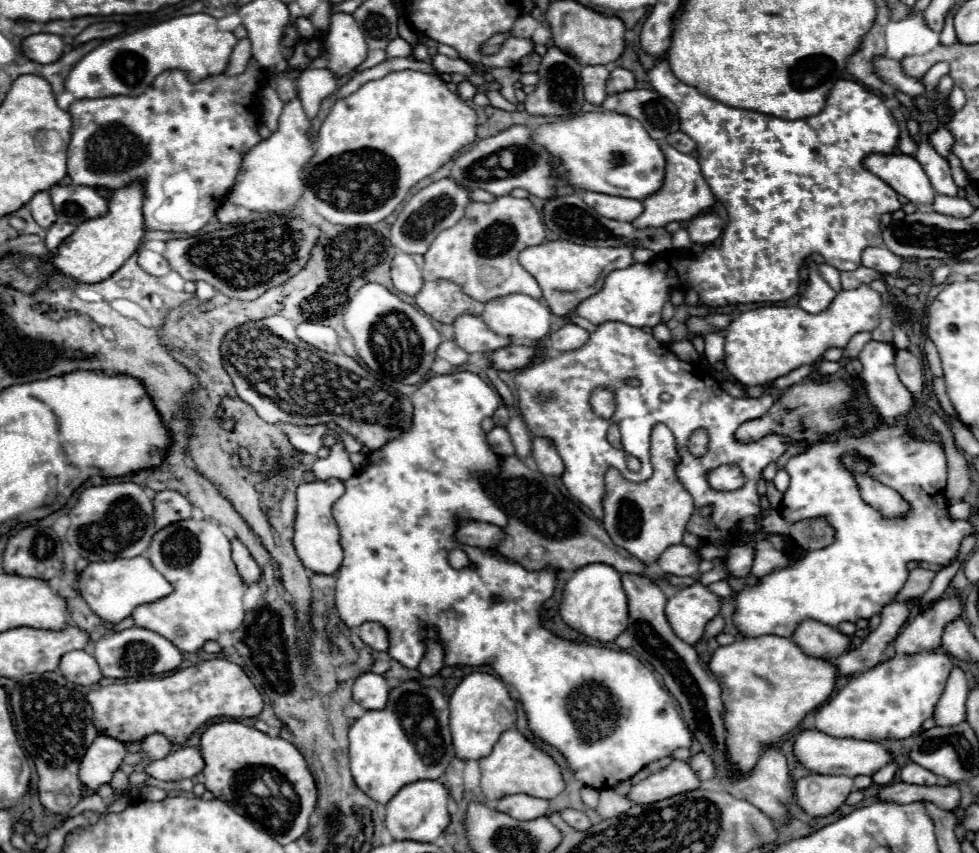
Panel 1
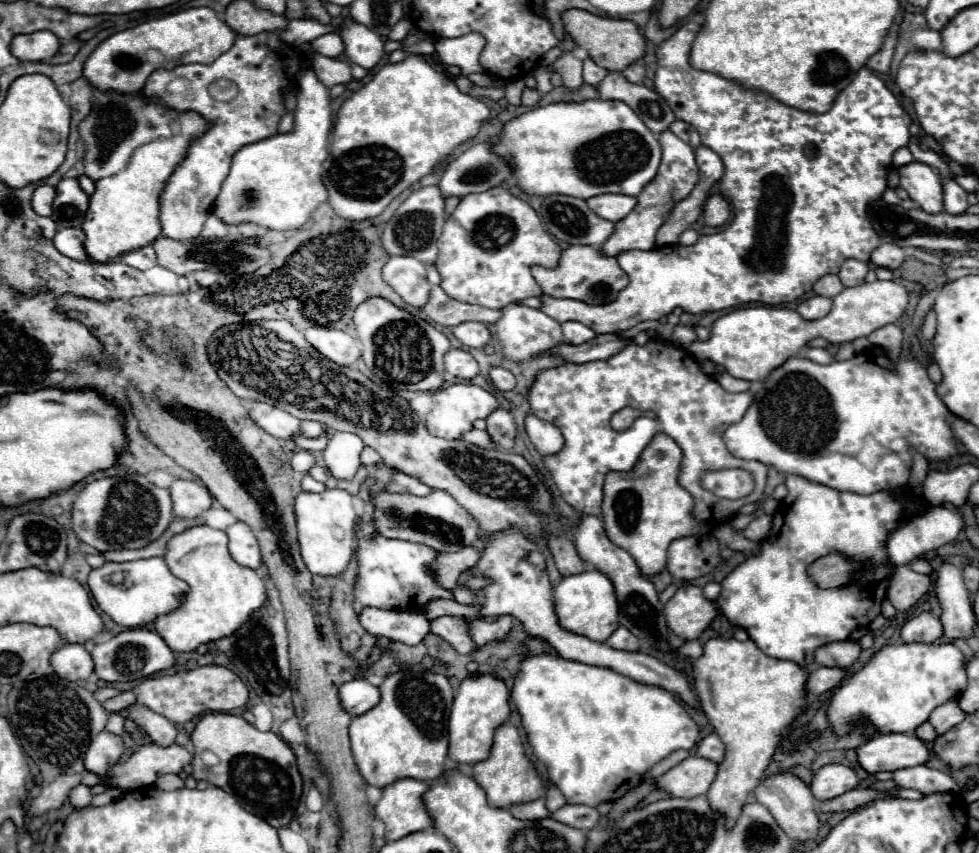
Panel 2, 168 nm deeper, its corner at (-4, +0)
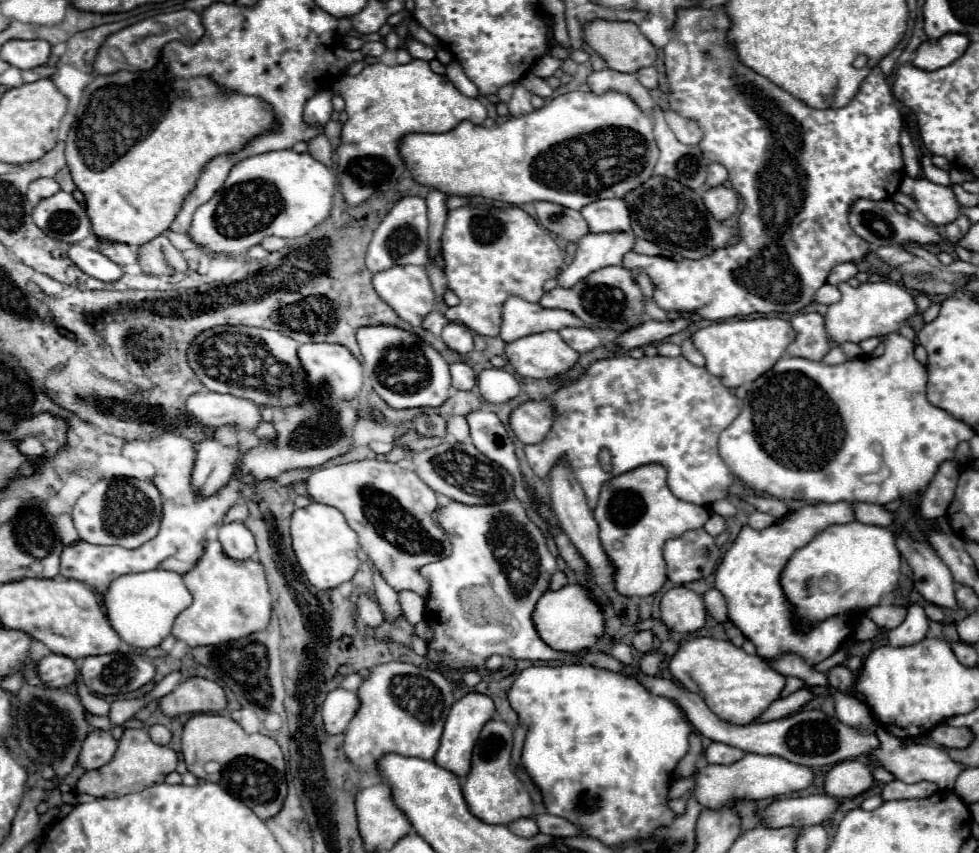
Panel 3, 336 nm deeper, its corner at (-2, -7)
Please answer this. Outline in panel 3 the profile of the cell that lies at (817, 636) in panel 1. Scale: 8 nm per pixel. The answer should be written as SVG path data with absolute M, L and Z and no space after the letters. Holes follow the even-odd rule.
M836 665L836 667L832 667L832 669L826 673L826 677L828 677L828 683L830 683L834 689L838 689L838 691L848 691L850 685L854 683L854 673L852 673L846 665Z

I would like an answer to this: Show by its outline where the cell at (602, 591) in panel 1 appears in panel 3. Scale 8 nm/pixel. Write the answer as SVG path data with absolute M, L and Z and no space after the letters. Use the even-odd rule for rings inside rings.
M580 583L566 585L558 591L546 591L534 609L534 625L542 641L564 653L578 653L594 647L594 643L604 637L606 615L602 605L592 597L590 589Z

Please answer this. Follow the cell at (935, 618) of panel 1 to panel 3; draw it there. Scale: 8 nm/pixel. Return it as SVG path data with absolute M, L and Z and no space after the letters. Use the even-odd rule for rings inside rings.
M910 605L906 619L902 621L902 625L898 625L888 633L888 639L892 647L906 647L926 639L928 629L930 629L930 621L924 609L920 605Z

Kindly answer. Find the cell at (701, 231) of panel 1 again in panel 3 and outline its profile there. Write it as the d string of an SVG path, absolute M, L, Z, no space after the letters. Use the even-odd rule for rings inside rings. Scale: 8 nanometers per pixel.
M724 185L712 187L712 189L704 191L702 193L702 199L704 199L704 205L706 205L708 213L716 221L726 221L738 209L738 195L732 189L724 187Z

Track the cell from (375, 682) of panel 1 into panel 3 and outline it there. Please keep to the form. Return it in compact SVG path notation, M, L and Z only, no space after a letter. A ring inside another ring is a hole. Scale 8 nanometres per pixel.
M346 689L330 691L322 707L322 719L324 719L326 731L330 735L344 733L348 723L356 715L358 707L360 707L360 699L356 691L346 691Z

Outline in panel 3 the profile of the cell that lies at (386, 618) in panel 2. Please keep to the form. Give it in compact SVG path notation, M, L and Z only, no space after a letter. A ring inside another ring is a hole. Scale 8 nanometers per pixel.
M362 595L362 599L358 599L356 607L358 607L358 619L360 619L362 625L366 625L370 629L376 629L376 627L380 627L384 623L382 611L380 611L380 607L378 607L378 603L374 599Z

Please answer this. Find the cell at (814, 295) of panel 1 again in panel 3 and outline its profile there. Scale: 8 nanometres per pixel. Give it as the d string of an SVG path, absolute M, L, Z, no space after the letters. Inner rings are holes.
M798 313L790 319L796 331L796 341L786 349L792 357L820 361L830 351L830 341L824 331L824 317L820 313Z

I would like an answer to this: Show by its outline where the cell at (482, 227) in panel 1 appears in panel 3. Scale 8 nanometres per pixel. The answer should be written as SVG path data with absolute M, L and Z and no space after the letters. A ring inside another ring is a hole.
M474 203L448 211L448 219L442 233L442 251L446 259L448 289L460 299L456 307L450 307L444 315L450 321L464 323L478 335L496 337L502 325L502 307L510 297L522 297L526 301L540 301L544 295L544 281L556 277L562 269L564 251L556 245L552 235L534 221L520 207L492 207L488 203Z

